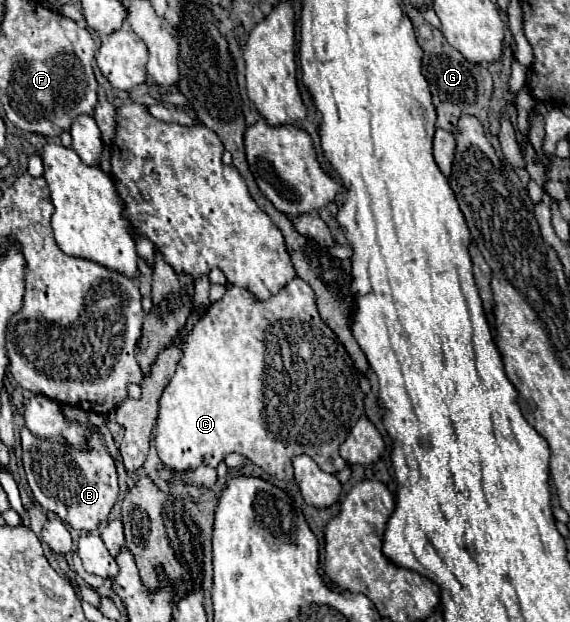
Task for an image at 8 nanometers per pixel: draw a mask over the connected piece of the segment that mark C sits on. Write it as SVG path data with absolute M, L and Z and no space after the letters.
M296 276L285 289L281 289L281 293L269 297L267 301L255 301L251 297L247 297L247 291L243 287L235 287L229 285L227 293L223 299L211 303L207 307L207 311L203 313L203 317L199 319L199 323L195 325L195 329L191 331L191 335L187 337L187 343L183 343L183 355L177 363L175 375L169 379L169 383L165 385L161 397L159 397L159 415L157 415L157 435L153 439L153 445L157 449L159 459L163 461L163 465L171 471L187 471L187 469L195 469L201 463L209 465L209 467L217 467L227 455L231 453L241 453L245 455L253 465L261 467L265 473L269 473L271 477L277 479L293 479L293 467L291 467L291 457L295 455L309 455L315 459L315 463L325 471L325 473L339 473L341 469L347 467L347 461L341 459L339 455L339 445L347 439L351 427L359 421L359 417L365 413L363 409L363 395L359 391L359 375L355 375L355 367L353 361L349 357L349 353L345 349L341 349L341 343L337 341L335 333L321 321L317 307L315 307L315 293L313 289Z

